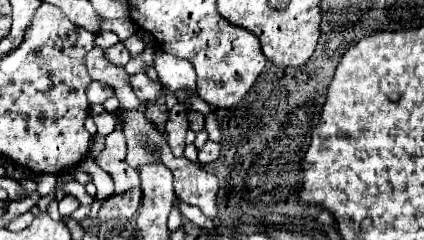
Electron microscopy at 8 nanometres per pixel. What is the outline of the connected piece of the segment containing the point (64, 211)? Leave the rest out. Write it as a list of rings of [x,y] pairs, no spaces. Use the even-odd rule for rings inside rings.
[[[64,196],[64,198],[60,200],[60,214],[62,214],[62,216],[70,216],[78,206],[80,206],[80,202],[78,202],[74,196]]]

